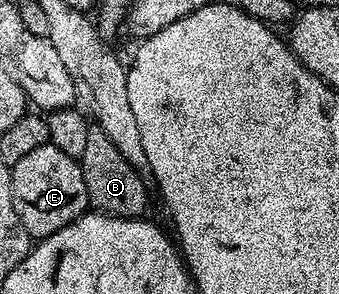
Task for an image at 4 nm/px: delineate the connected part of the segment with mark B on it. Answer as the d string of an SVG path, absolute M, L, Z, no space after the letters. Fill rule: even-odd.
M100 129L90 130L79 162L83 181L87 181L92 210L120 219L140 219L146 214L145 206L149 203L149 195L145 192L146 180L127 161L123 161L123 153L111 145L111 137L107 137Z

